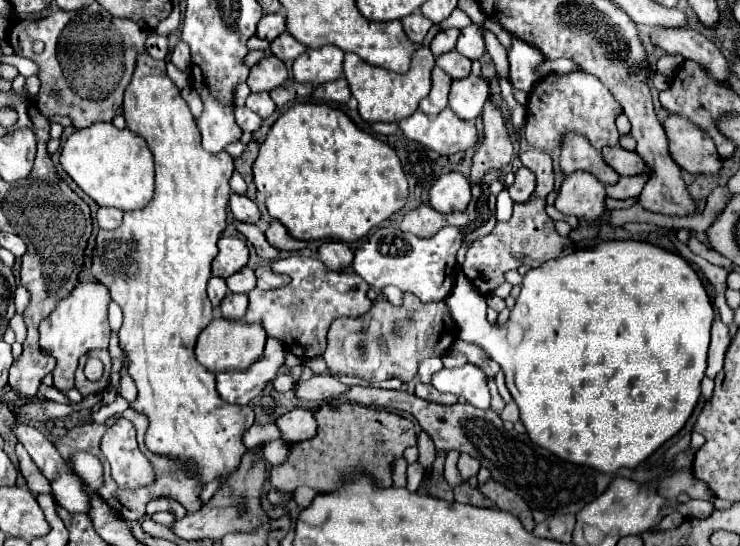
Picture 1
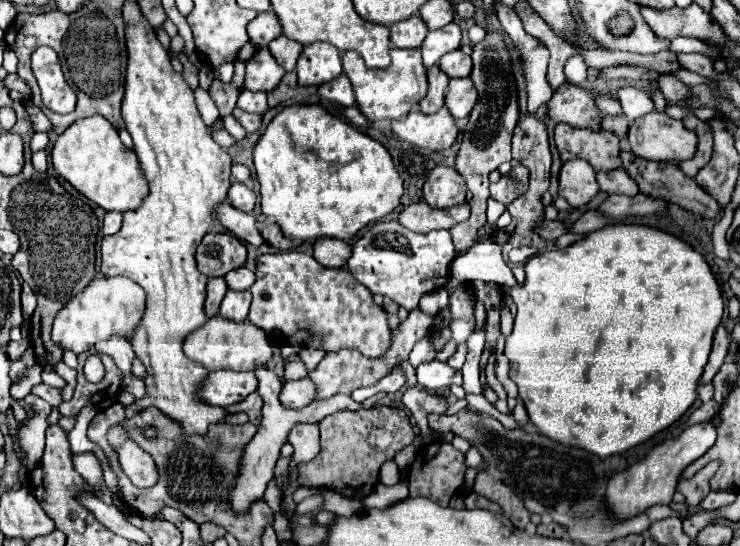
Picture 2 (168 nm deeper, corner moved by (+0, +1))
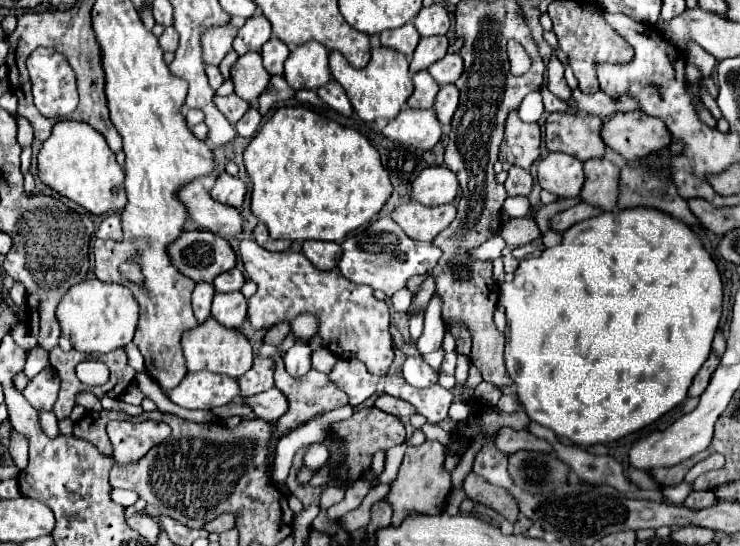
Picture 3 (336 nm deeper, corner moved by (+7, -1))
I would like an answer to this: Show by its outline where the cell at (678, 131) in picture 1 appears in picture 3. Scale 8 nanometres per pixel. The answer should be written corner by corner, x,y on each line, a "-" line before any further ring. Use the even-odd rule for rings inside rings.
641,110
619,112
603,122
601,138
605,146
621,154
625,160
639,160
671,142
669,130
661,118

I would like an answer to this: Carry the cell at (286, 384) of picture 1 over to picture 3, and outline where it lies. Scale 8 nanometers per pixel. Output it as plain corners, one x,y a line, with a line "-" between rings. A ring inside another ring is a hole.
297,340
289,350
287,354
283,356
283,362
285,362
285,368
291,376
303,376
311,370
311,346
303,340

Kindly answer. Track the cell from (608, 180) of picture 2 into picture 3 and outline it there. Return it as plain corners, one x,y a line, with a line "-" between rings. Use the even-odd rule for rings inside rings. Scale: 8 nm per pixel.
605,158
587,160
585,164
585,184
579,198
591,206
609,212
617,206
617,178
619,168

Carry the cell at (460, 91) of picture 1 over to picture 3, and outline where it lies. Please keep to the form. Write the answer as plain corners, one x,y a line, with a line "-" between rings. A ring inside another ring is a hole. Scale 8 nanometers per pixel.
445,84
441,86
437,98
435,98
435,114
439,118
441,124
449,124
455,110
457,110
457,104
459,104
459,90
455,84

